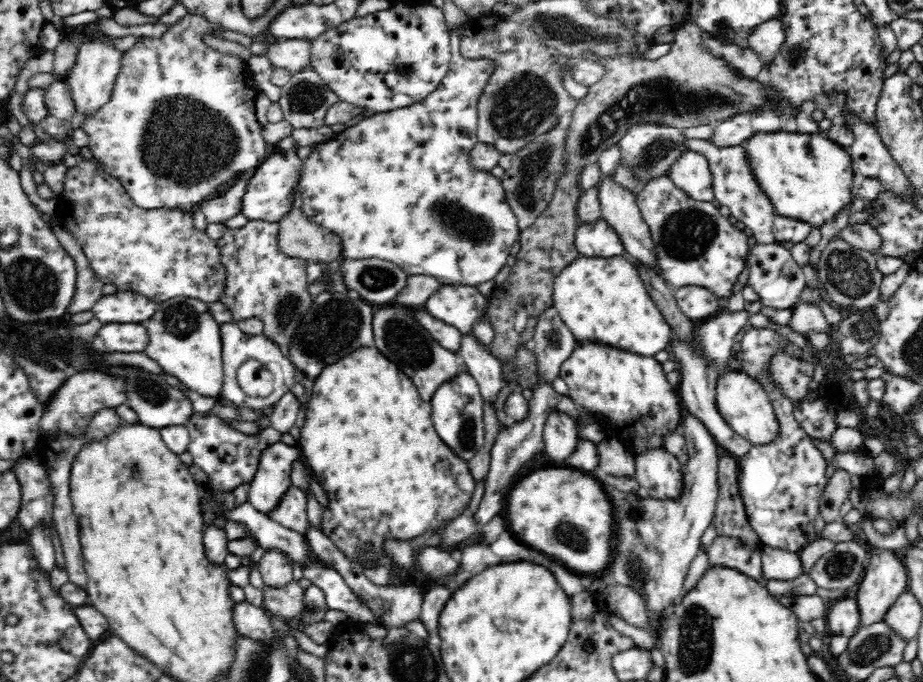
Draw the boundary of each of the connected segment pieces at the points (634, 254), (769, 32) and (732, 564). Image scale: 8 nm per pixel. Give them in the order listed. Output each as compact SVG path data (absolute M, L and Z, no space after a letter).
M611 175L604 177L600 176L599 186L599 200L601 205L601 219L603 219L609 226L614 228L614 231L620 235L622 244L625 249L625 254L629 259L638 260L644 266L654 269L659 264L659 256L655 252L654 241L650 236L649 227L642 219L639 207L633 193L624 189L617 182L613 181Z
M772 19L756 26L747 38L749 47L754 49L764 66L768 66L776 51L785 41L784 27L781 20Z
M717 535L705 554L710 567L734 568L756 581L766 582L762 572L761 549L750 547L734 537Z

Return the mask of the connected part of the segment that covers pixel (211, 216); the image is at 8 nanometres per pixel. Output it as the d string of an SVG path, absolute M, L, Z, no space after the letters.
M236 179L222 196L214 197L214 200L204 200L200 204L200 210L205 215L208 223L224 223L238 214L242 214L242 196L246 193L248 181Z

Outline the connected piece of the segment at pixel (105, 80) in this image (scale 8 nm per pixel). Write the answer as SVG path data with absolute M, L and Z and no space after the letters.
M98 39L79 43L76 62L63 78L74 99L75 112L85 116L92 114L110 100L116 77L121 72L122 55L123 53L114 49L110 43L104 43Z

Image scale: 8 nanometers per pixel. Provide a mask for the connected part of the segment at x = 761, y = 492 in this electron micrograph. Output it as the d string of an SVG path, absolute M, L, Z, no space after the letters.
M752 328L741 340L742 369L768 393L774 407L779 431L769 443L752 446L748 453L738 457L739 491L749 523L762 545L781 548L786 552L801 551L809 542L818 538L814 520L819 513L819 501L826 488L828 464L822 452L814 445L812 437L804 431L793 415L794 404L769 378L768 363L780 347L792 346L787 338L776 331Z

